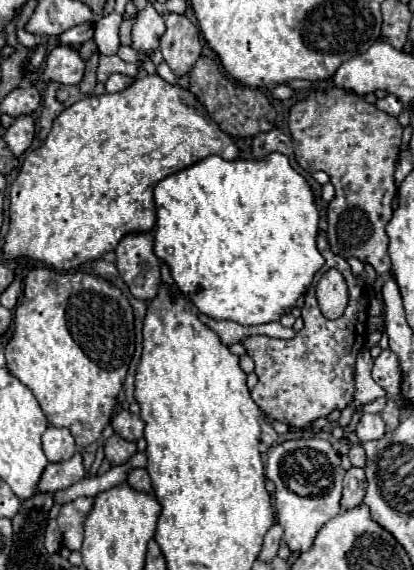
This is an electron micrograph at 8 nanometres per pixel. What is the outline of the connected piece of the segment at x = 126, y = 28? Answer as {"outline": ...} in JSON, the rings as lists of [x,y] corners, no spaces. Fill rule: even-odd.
{"outline":[[[137,16],[123,20],[119,29],[119,39],[122,45],[131,46],[131,28],[133,28],[133,20],[137,20]]]}

